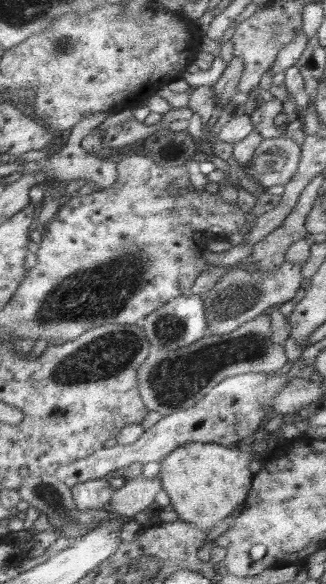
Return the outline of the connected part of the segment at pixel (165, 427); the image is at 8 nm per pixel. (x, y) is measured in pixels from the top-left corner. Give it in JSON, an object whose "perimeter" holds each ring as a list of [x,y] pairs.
{"perimeter":[[[245,373],[224,378],[187,410],[174,411],[160,418],[134,444],[117,444],[112,448],[102,448],[88,458],[62,465],[56,475],[72,488],[78,483],[104,478],[106,474],[130,466],[134,462],[160,460],[182,444],[213,442],[224,447],[235,447],[239,442],[247,441],[260,424],[265,424],[270,401],[286,383],[288,379],[285,374],[275,373]]]}

